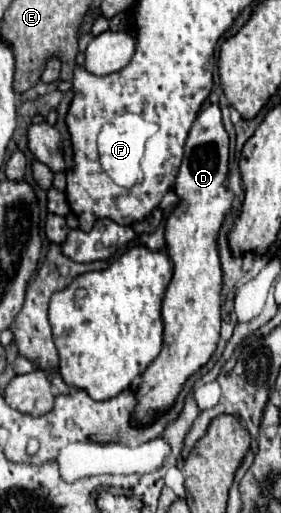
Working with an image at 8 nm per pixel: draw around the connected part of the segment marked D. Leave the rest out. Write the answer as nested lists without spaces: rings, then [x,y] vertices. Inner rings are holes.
[[[218,104],[206,106],[192,130],[186,138],[184,160],[180,164],[174,192],[180,196],[176,210],[170,214],[166,222],[166,252],[174,264],[174,276],[162,300],[162,320],[164,320],[164,344],[160,356],[146,368],[138,382],[138,418],[154,418],[154,414],[166,414],[170,406],[174,406],[178,394],[182,392],[186,380],[196,374],[214,354],[220,338],[220,284],[222,284],[222,268],[218,260],[216,238],[226,214],[232,208],[232,192],[226,190],[226,174],[228,174],[228,134],[222,126],[222,113]]]

